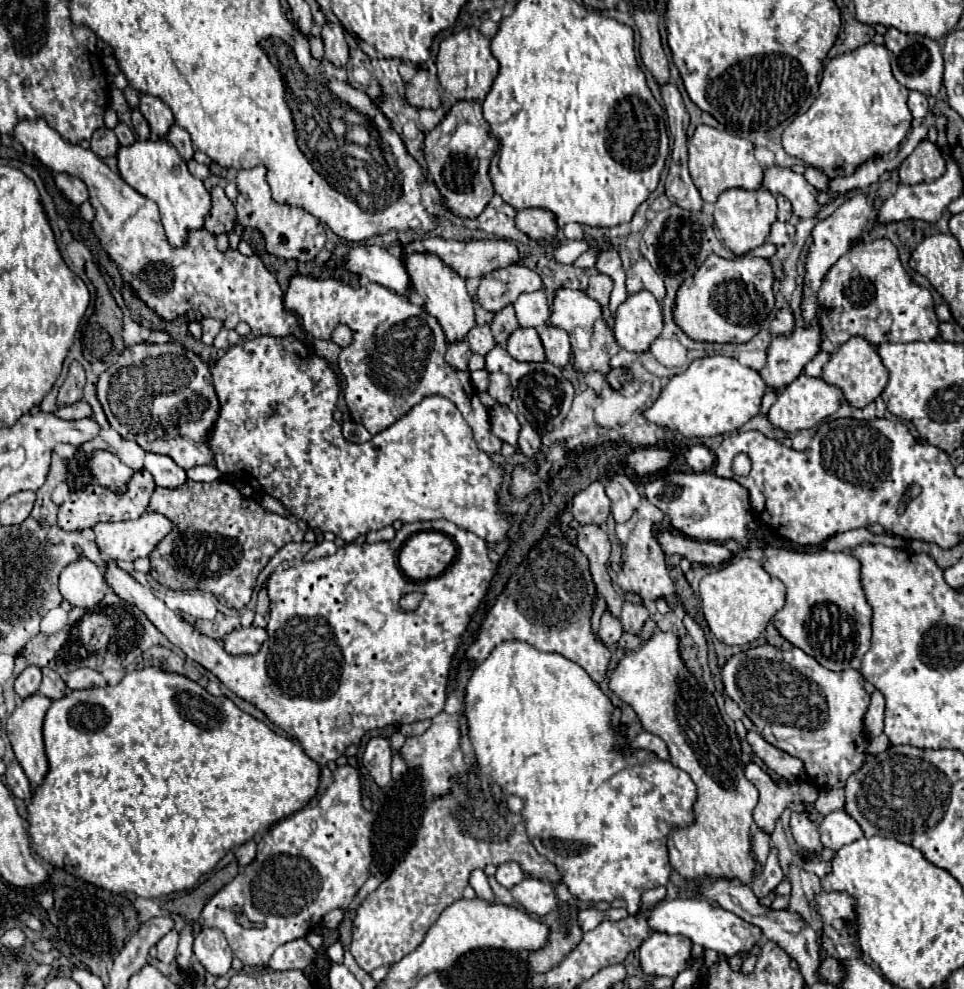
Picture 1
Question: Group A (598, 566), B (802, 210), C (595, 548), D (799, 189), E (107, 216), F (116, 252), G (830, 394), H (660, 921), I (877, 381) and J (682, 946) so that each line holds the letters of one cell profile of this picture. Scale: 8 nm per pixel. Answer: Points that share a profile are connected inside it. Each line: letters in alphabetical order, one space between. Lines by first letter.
A C
B D
E F
G
H
I
J

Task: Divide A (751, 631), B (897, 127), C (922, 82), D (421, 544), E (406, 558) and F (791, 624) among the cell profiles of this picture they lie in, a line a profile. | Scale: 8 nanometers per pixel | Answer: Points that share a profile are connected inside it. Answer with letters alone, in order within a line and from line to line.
A
B
C
D E
F

